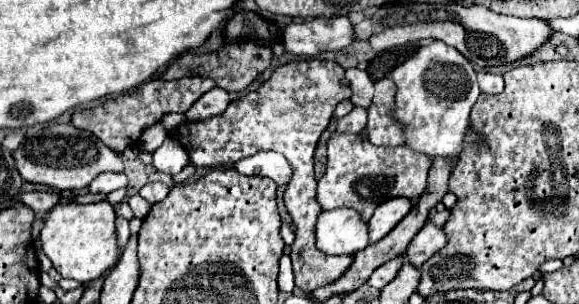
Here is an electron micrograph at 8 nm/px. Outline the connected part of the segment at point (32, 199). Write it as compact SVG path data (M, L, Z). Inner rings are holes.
M32 191L32 193L22 193L20 195L20 201L24 205L28 205L28 207L34 209L35 218L32 226L33 241L40 235L40 231L44 226L46 213L58 203L58 199L60 197L56 193L52 193L52 191Z

